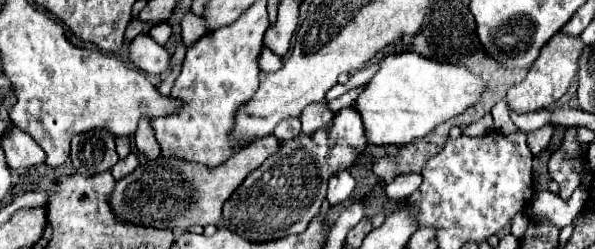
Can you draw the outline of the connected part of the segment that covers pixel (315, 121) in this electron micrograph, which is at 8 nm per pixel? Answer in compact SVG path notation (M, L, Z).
M318 102L312 106L306 106L304 112L300 114L300 122L302 122L302 132L304 134L312 134L316 132L320 126L328 126L328 122L332 122L334 112L328 108L328 104Z

